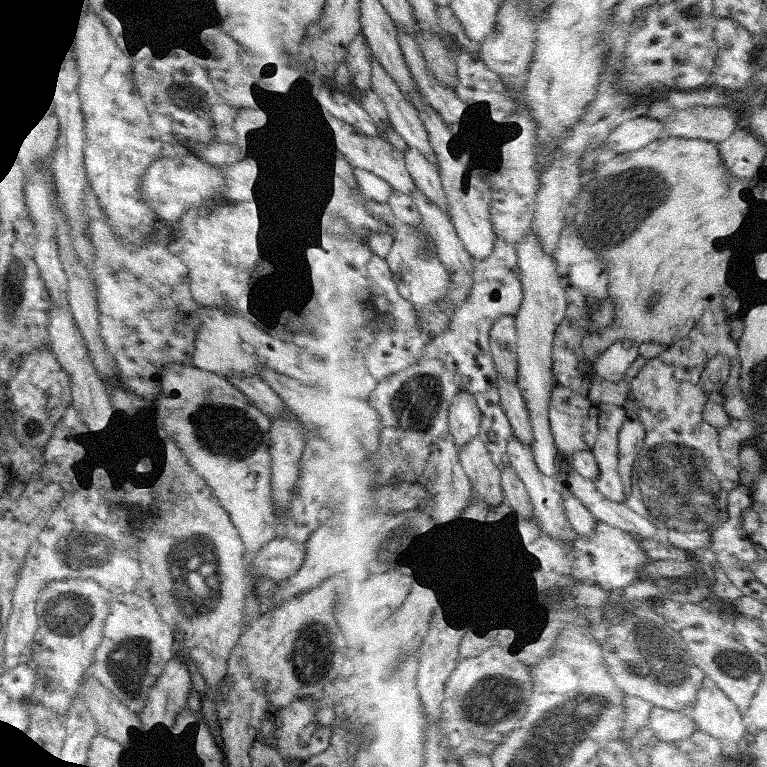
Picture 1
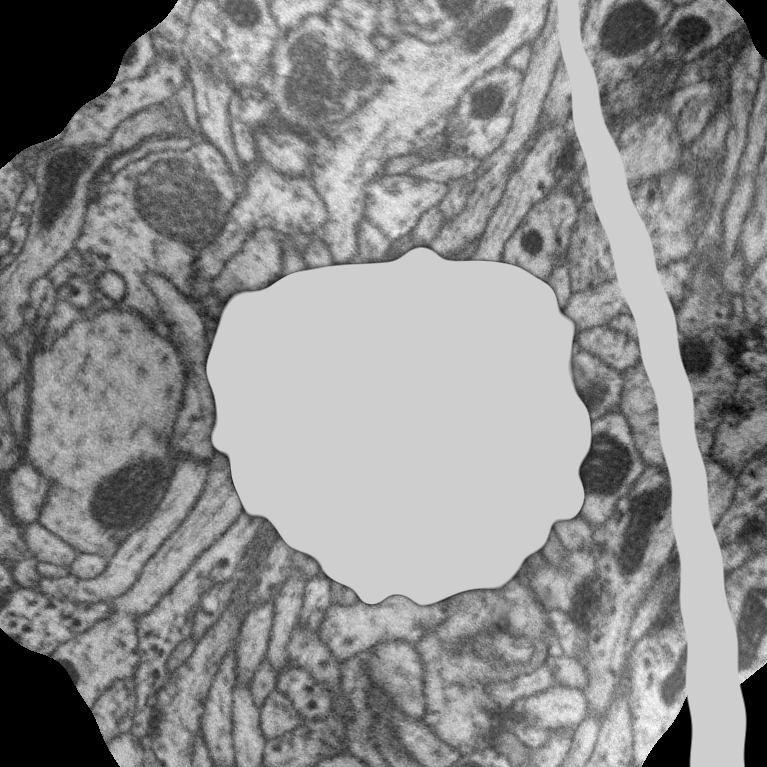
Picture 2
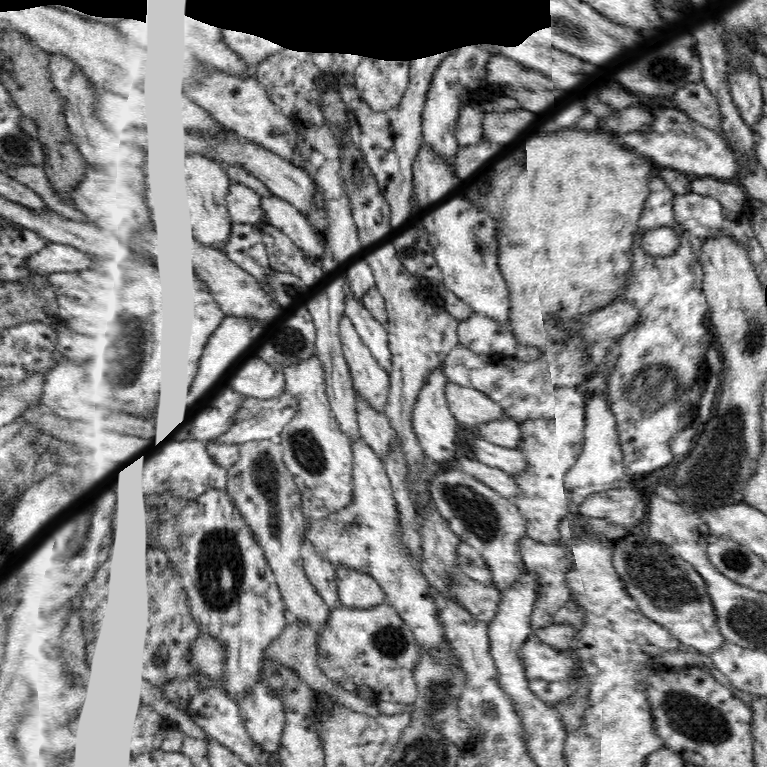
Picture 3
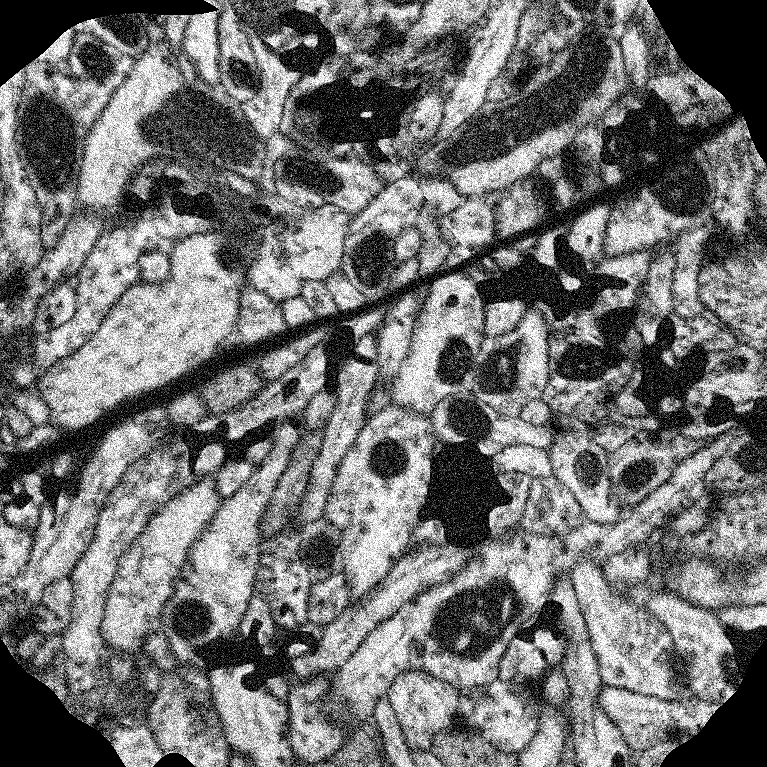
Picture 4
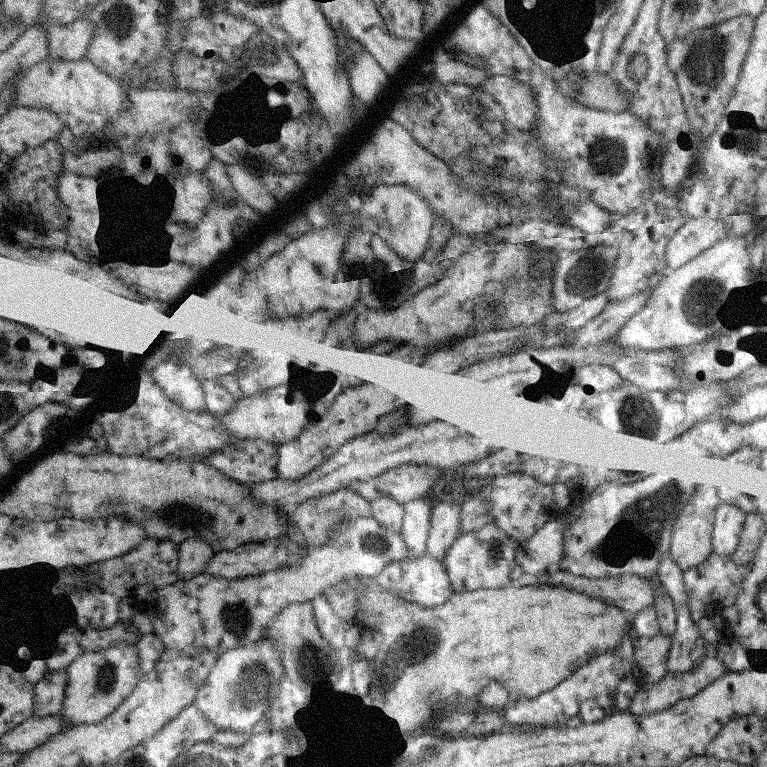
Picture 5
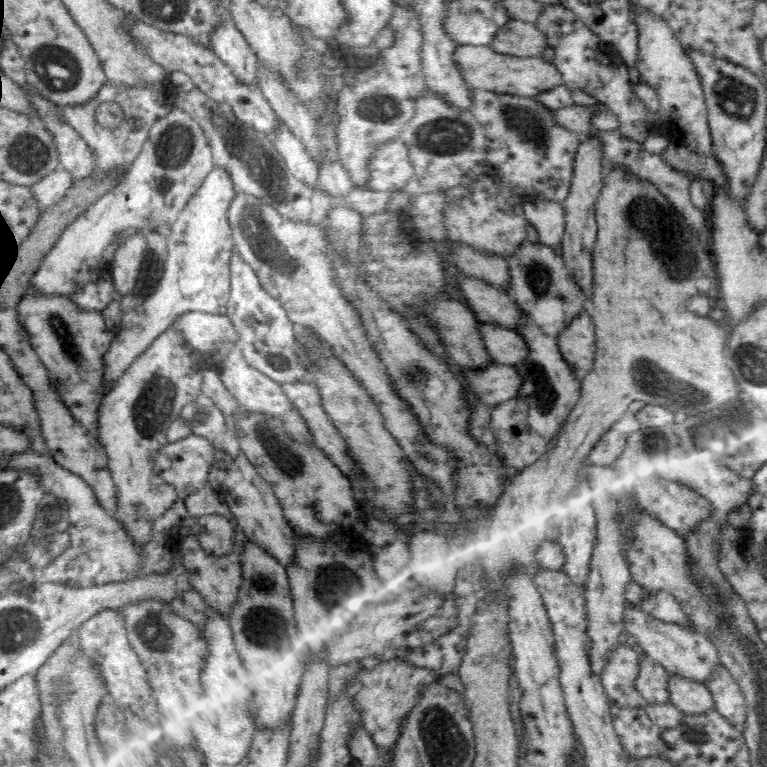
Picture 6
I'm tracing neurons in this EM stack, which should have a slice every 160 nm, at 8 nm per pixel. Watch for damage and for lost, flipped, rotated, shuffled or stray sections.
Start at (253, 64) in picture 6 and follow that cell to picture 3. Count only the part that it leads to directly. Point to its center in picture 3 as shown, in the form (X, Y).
(278, 212)

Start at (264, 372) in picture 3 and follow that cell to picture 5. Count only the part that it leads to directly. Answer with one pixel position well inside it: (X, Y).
(400, 217)

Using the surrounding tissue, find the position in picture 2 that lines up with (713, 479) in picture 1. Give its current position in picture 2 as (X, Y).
(136, 185)

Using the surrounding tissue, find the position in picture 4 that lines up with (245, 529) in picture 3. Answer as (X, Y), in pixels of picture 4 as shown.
(545, 362)

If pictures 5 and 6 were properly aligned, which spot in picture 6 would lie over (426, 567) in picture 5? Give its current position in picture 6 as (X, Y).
(565, 349)

